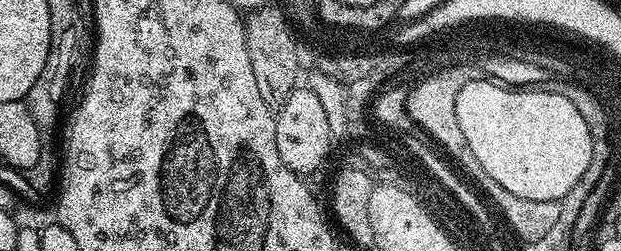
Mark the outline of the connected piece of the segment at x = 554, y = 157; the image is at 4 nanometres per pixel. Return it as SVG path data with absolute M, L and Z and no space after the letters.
M472 79L464 87L460 87L460 95L456 95L456 119L460 119L460 131L464 131L464 139L468 139L468 147L472 147L472 155L476 155L480 167L488 171L504 191L512 191L512 195L520 195L520 199L540 199L541 201L561 201L576 183L580 183L580 175L588 169L588 163L592 163L592 135L588 123L584 123L584 115L580 115L578 105L571 98L564 95L556 95L548 91L532 91L528 89L507 87L505 84L495 83L490 79Z

